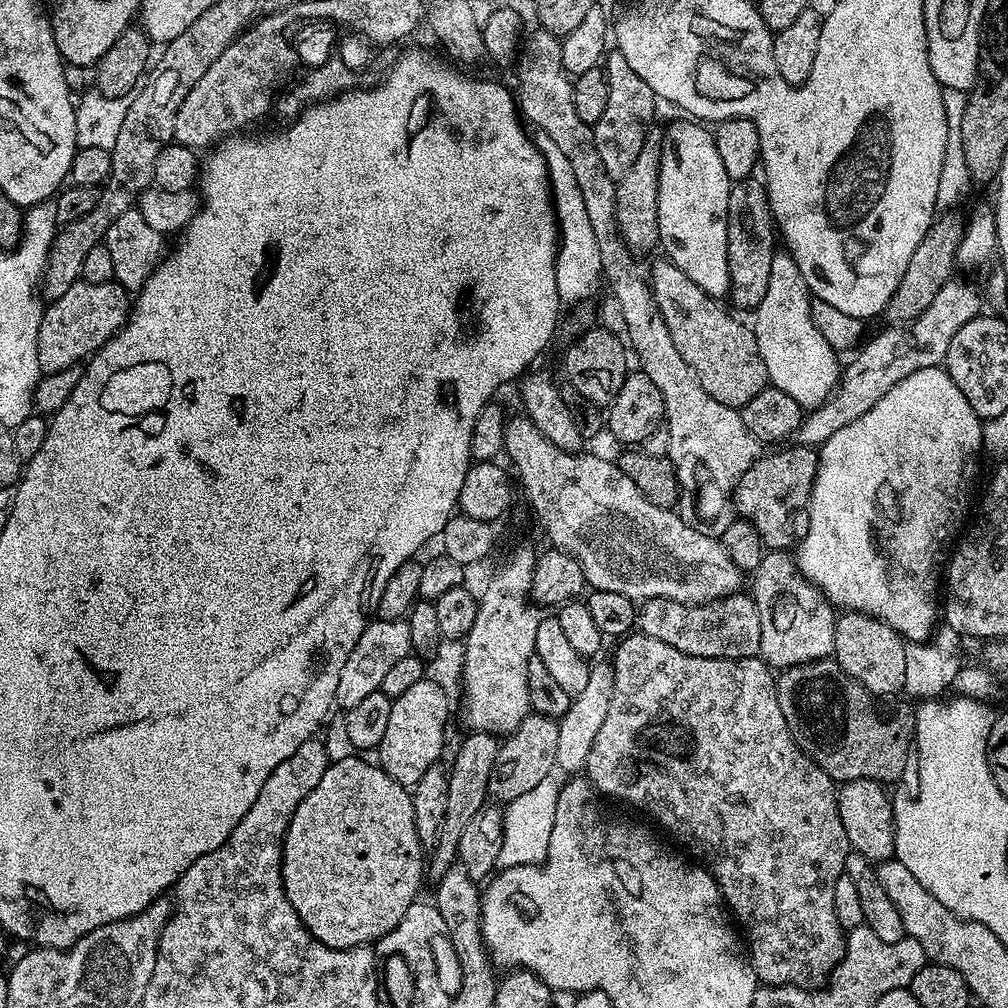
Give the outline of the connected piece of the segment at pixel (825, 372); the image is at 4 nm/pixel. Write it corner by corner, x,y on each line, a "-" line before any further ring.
786,250
777,251
770,262
770,282
766,282
766,294
754,310
758,354
766,366
768,384
794,398
805,410
818,408
828,401
836,390
842,375
842,360
832,344
818,334
812,317
812,300
798,270
798,262

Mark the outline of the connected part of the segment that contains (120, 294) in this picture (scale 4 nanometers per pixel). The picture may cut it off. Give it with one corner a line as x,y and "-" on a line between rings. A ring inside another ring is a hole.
80,280
70,286
62,298
51,301
44,308
44,317
38,326
38,366
41,373
74,368
95,356
96,351
124,327
129,311
129,293
118,283
91,284

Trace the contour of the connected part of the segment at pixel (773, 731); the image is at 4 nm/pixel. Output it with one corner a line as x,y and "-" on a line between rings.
629,634
617,644
620,645
617,646
616,653
610,657
614,670
614,698
610,698
606,722
602,722
602,730
598,730
598,738
594,740
594,746
588,755
587,779
592,781
592,787
597,793
604,795
605,792
616,800
625,800
626,803
649,812
678,843
685,844
693,852
693,857
701,856
696,858
702,861
703,867
716,880
727,911
734,920
736,915
735,923
740,923
748,935
750,967
761,985
792,984
796,988
811,989
823,985
835,970
836,963
844,956
846,932
834,914
834,886
838,878
845,875
844,863
850,849
836,805
837,785
796,745
782,714
782,706
778,706
773,669
756,656
745,660
715,660
682,654
682,650
674,650
674,646
666,646
666,642
658,642
658,638
643,634

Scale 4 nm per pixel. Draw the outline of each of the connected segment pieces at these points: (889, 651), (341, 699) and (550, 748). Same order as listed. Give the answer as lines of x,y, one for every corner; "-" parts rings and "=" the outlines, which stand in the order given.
858,612
841,613
835,626
833,659
847,679
856,680
873,697
890,696
904,689
905,648
903,637
883,620
=
379,618
365,623
362,630
362,638
358,638
358,646
350,650
350,658
346,658
346,666
342,666
342,674
338,678
338,690
334,701
335,707
347,710
358,706
366,694
374,694
380,691
382,678
397,664
402,658
410,655
411,640
410,626
407,619
402,620
382,620
=
528,715
516,727
516,731
505,739
508,741
500,744
496,761
490,770
489,793
495,799
497,796
501,802
507,802
518,798
521,794
527,794
529,790
534,790
534,786
538,786
538,782
553,775
558,754
559,729
559,723
548,716

